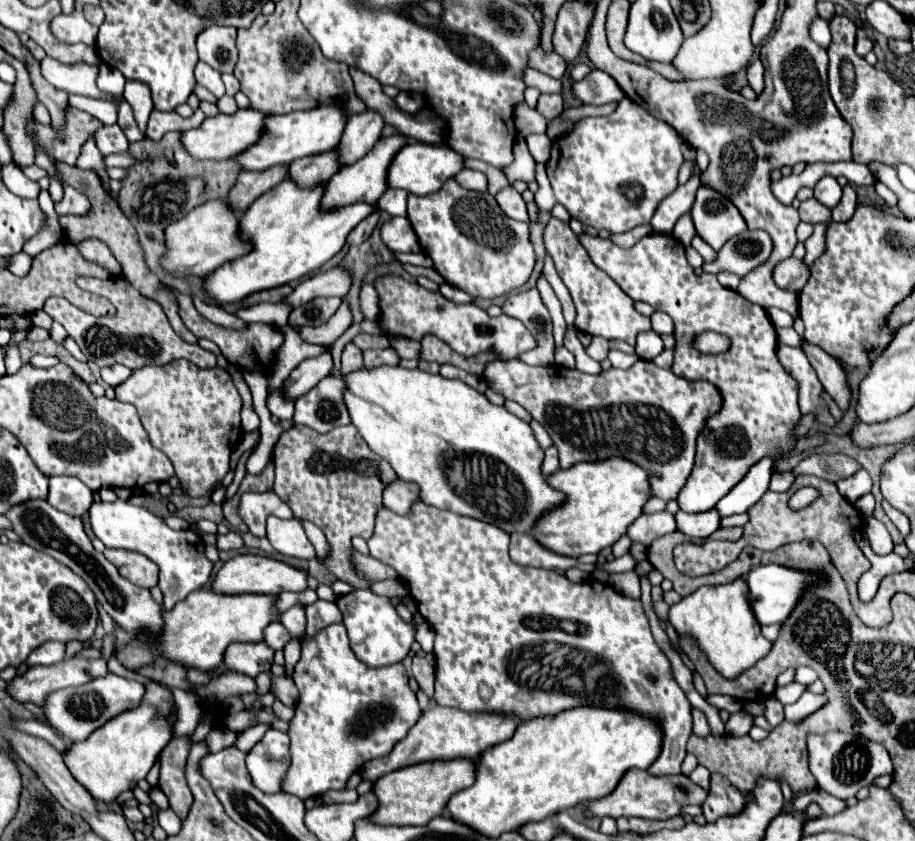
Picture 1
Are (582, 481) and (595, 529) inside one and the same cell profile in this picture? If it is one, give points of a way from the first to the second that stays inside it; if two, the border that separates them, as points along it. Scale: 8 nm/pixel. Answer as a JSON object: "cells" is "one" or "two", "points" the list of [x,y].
{"cells":"one","points":[[586,506]]}

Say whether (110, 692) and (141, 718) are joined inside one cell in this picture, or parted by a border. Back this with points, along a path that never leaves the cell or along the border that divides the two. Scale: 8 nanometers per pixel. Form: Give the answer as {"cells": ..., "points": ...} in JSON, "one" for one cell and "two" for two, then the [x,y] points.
{"cells":"two","points":[[68,743],[83,741],[94,731],[99,730],[110,719],[115,719],[118,715],[141,707],[146,694],[145,684]]}

